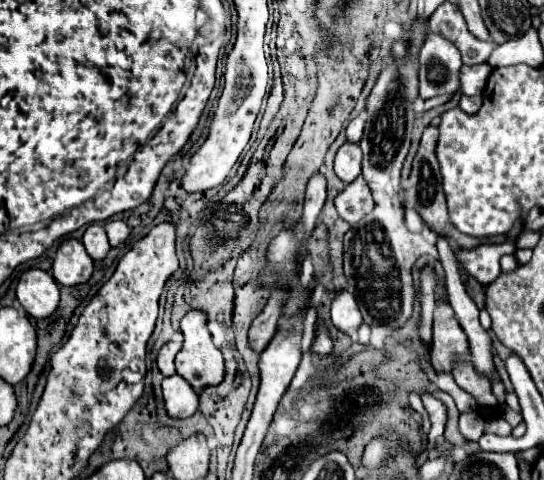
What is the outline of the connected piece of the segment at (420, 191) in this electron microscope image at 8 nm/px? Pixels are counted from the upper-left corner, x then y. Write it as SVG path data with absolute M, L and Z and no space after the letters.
M427 127L425 133L423 133L423 139L421 139L421 147L419 147L419 153L413 161L413 169L411 169L411 177L409 177L409 185L411 189L405 193L407 197L407 205L413 207L421 217L423 221L429 223L429 227L435 231L435 233L441 233L441 235L447 235L451 237L453 245L459 245L463 249L473 249L481 243L485 243L485 239L477 239L477 237L471 237L471 235L463 235L459 233L457 229L453 229L447 221L447 199L445 199L445 193L443 193L443 177L439 173L439 161L435 157L435 145L437 145L437 139L439 139L439 129L437 127Z

